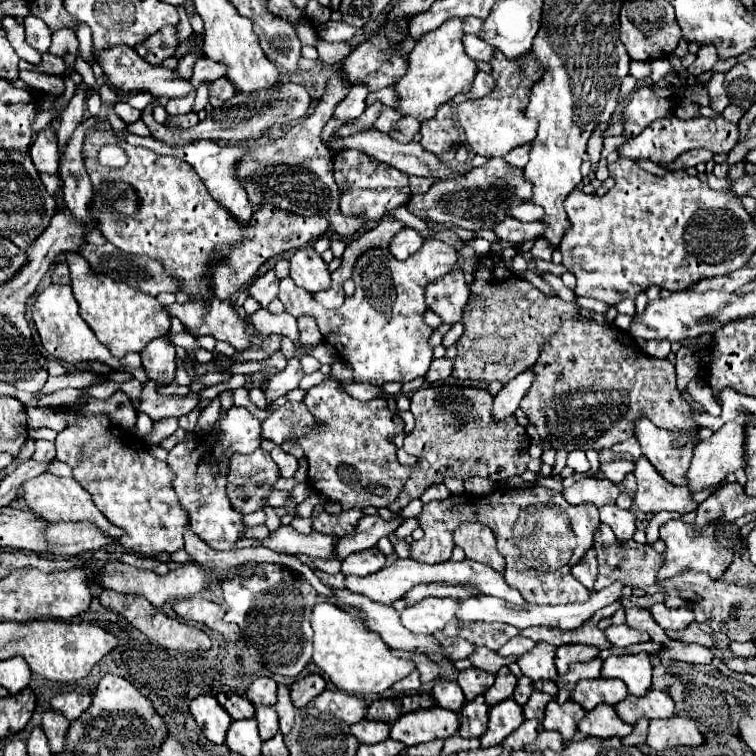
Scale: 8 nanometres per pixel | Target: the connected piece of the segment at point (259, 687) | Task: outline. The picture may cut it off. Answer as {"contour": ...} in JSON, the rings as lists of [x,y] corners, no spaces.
{"contour":[[[259,677],[249,685],[245,695],[253,705],[275,705],[277,683],[271,677]]]}

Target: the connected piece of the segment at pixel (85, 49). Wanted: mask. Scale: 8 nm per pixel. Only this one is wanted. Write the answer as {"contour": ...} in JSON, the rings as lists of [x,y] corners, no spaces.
{"contour":[[[81,22],[78,26],[74,29],[76,33],[77,39],[79,41],[79,52],[80,56],[84,61],[89,63],[90,65],[93,64],[93,41],[92,41],[92,33],[88,25]]]}

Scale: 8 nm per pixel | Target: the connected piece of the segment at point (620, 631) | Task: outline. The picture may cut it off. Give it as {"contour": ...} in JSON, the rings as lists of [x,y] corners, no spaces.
{"contour":[[[625,623],[623,625],[611,625],[605,629],[605,635],[607,639],[615,645],[615,647],[627,647],[627,645],[633,645],[633,643],[643,643],[643,641],[649,641],[649,635],[647,633],[641,633],[641,631],[635,631],[631,627],[627,627]]]}

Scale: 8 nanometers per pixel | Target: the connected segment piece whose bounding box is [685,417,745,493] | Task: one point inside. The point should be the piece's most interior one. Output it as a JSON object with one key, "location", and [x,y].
{"location":[722,453]}

